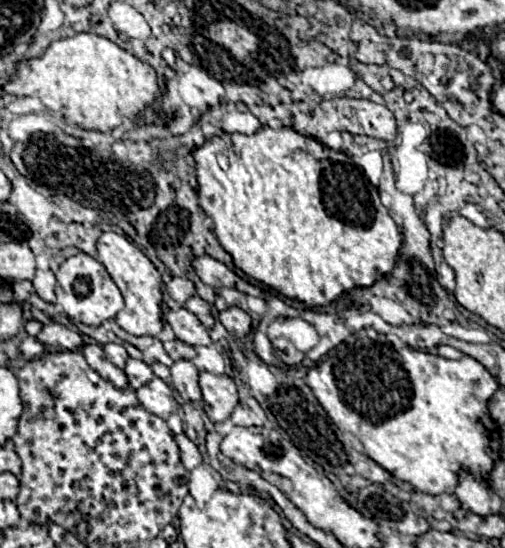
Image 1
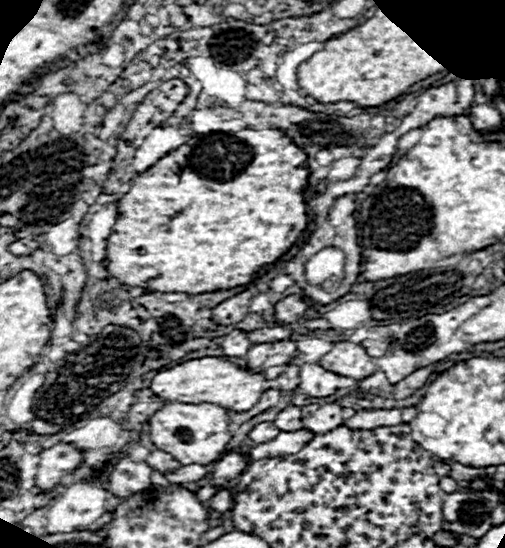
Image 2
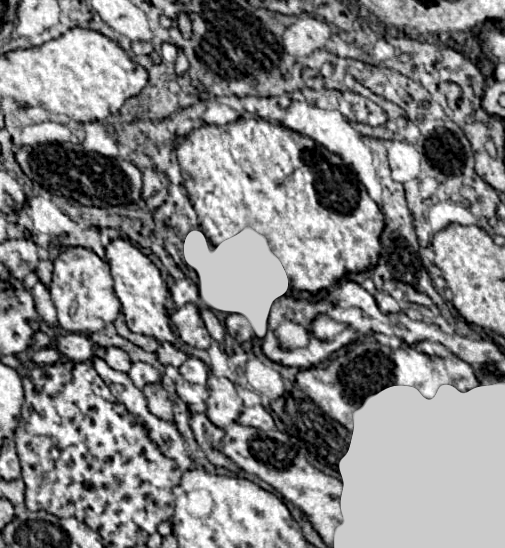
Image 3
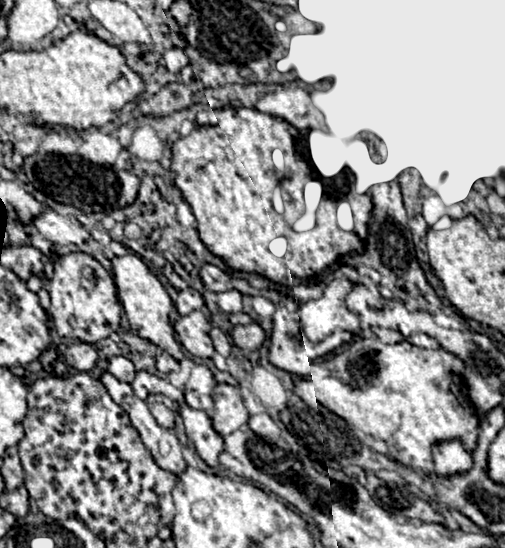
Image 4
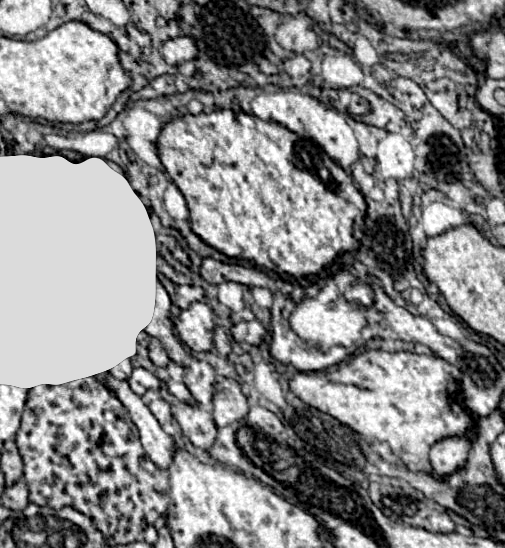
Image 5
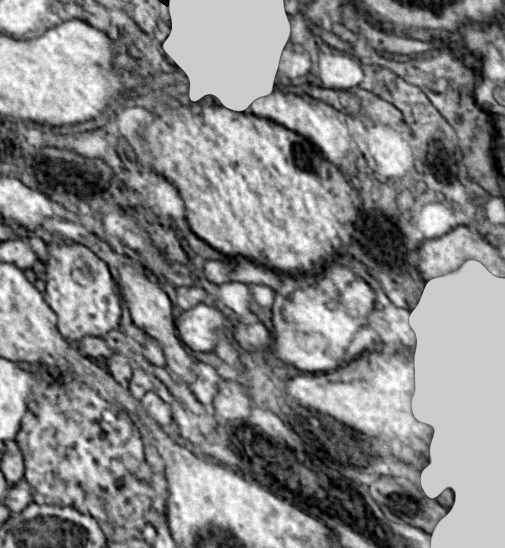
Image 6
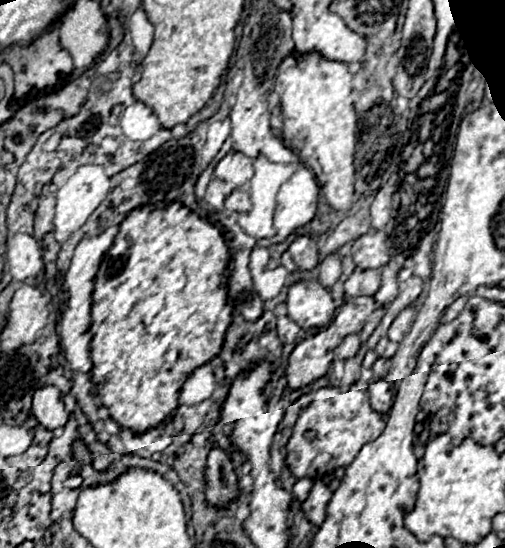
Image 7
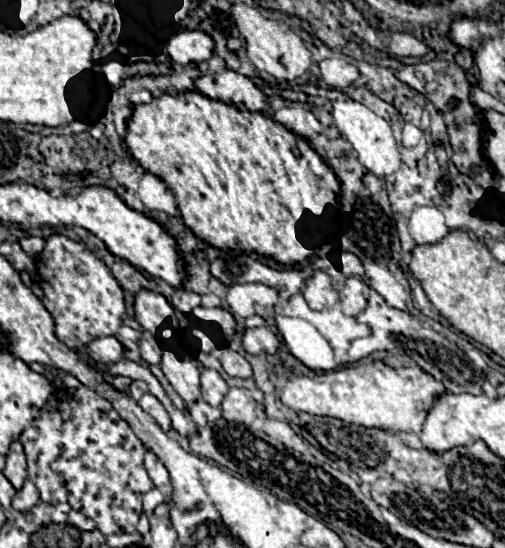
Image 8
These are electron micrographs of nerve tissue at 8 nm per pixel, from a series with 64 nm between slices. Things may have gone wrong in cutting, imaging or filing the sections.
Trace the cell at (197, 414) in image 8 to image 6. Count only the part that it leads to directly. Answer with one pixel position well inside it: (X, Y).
(184, 395)

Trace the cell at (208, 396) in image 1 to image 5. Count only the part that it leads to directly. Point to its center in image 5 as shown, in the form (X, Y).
(231, 406)

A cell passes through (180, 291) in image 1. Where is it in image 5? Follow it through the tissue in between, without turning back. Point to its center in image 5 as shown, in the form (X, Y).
(187, 294)

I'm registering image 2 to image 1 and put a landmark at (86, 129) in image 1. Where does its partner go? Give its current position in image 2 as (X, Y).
(47, 355)

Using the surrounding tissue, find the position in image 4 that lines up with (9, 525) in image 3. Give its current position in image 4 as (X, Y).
(11, 532)

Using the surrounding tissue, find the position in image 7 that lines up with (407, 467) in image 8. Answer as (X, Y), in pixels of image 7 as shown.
(378, 68)

